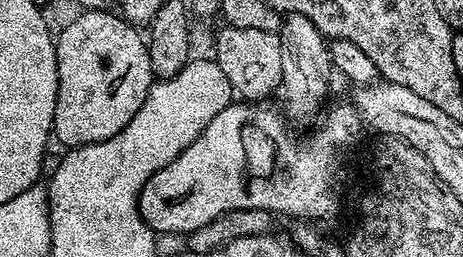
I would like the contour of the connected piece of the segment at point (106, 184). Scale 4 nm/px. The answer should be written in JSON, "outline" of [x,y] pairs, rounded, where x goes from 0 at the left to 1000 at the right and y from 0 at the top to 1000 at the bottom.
{"outline":[[[408,230],[402,261],[356,315],[339,311],[320,354],[320,381],[307,401],[298,447],[227,549],[201,564],[166,564],[149,576],[147,595],[121,642],[112,673],[112,720],[102,724],[104,809],[121,798],[121,860],[147,891],[147,907],[130,907],[130,922],[147,922],[147,938],[233,938],[233,922],[285,922],[285,907],[302,907],[294,875],[302,875],[302,751],[315,712],[350,650],[359,650],[395,588],[419,556],[419,541],[449,490],[454,463],[471,447],[490,409],[503,405],[501,335],[484,311],[484,280],[464,233],[423,237]]]}

